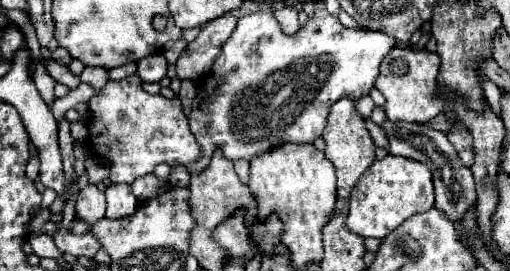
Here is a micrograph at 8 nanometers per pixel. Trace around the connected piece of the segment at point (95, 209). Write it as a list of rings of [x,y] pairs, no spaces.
[[[86,184],[78,196],[78,218],[86,220],[86,222],[94,222],[98,218],[102,218],[106,212],[106,198],[104,192],[94,186],[94,184]]]

